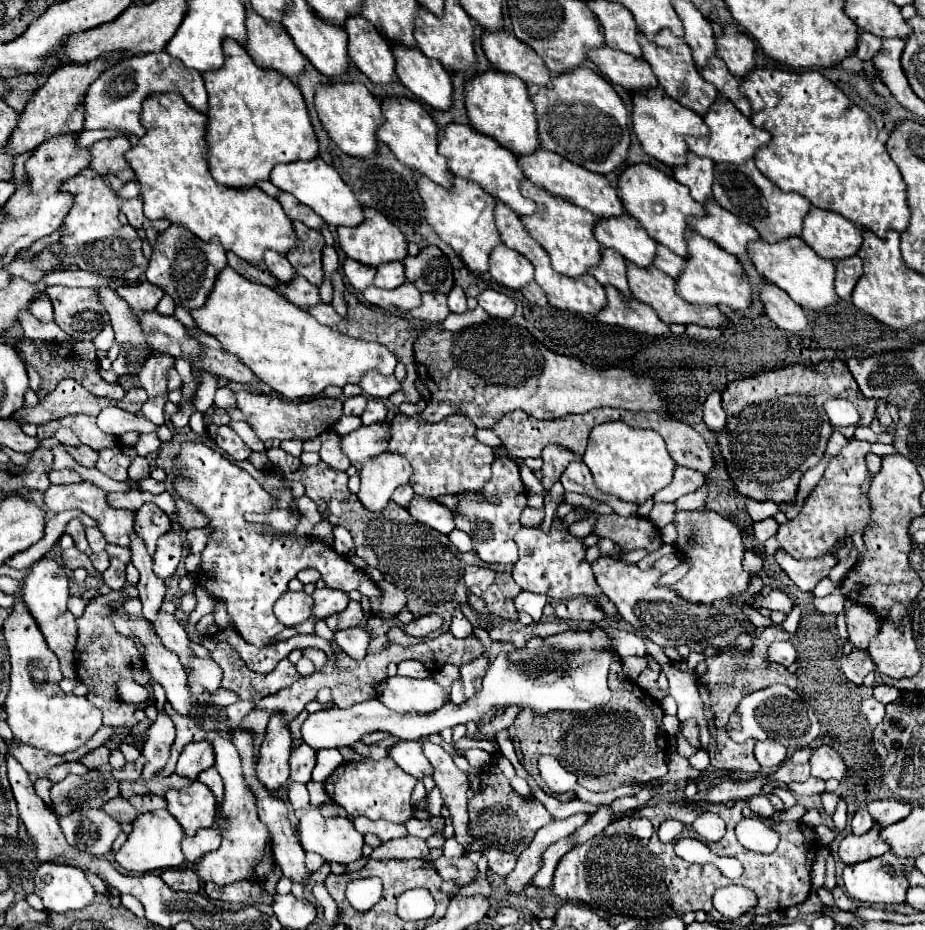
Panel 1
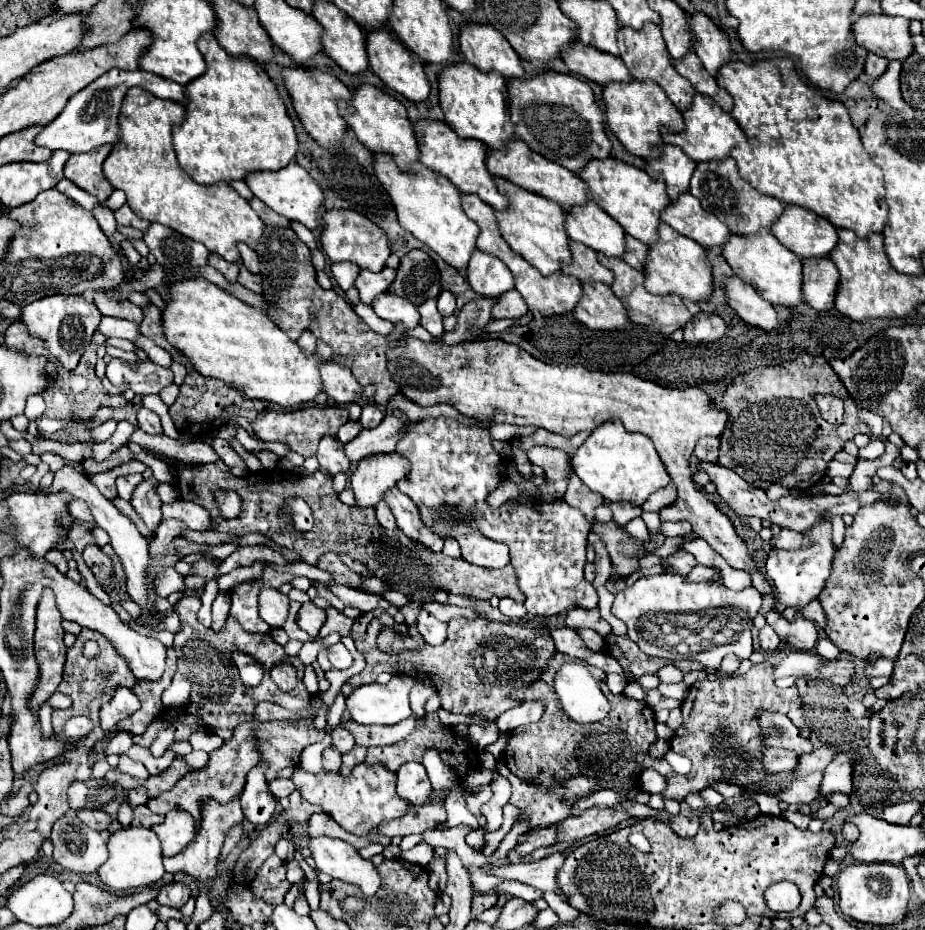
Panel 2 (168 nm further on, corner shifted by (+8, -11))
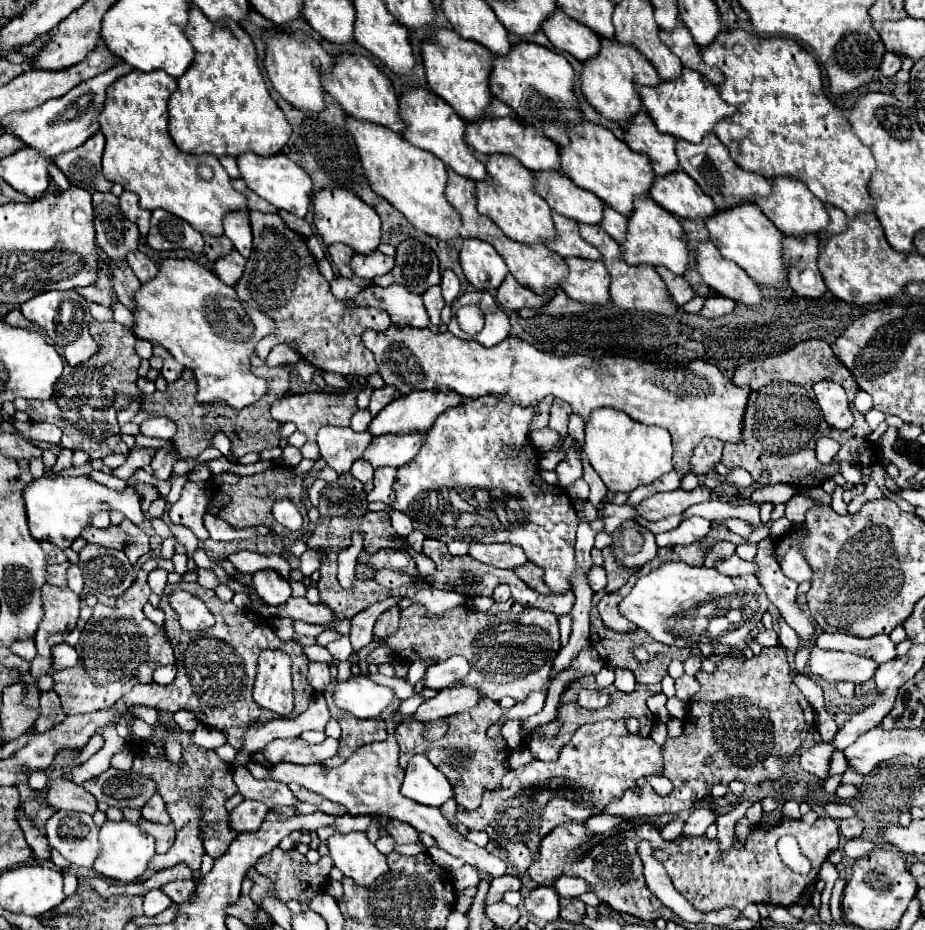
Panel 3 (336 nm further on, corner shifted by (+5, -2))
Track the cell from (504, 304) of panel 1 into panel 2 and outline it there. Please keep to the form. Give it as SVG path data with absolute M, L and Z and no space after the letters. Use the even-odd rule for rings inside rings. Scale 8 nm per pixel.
M510 290L506 294L500 296L500 300L492 306L492 318L500 320L500 318L510 318L510 320L518 320L528 312L524 298L520 298L520 294L516 290Z

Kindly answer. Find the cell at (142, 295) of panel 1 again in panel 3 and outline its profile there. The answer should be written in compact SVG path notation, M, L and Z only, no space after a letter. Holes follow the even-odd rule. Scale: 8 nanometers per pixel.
M101 261L101 265L99 265L99 281L95 281L95 285L87 285L87 287L75 289L75 291L81 293L81 297L87 297L87 301L91 301L91 303L99 303L99 305L109 307L111 297L115 297L115 293L113 293L113 287L111 287L107 265Z

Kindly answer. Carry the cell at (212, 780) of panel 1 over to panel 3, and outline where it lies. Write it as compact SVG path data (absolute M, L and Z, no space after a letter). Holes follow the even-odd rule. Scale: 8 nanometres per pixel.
M245 767L235 769L235 785L245 799L263 801L265 805L269 805L269 809L279 805L293 807L295 803L299 803L299 799L289 791L285 783L277 783L271 779L255 779Z

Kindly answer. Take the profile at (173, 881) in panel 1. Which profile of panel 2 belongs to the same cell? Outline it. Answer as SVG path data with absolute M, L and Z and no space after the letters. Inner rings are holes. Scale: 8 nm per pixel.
M172 882L160 888L156 900L164 906L174 906L174 908L182 908L190 898L190 888L182 882Z

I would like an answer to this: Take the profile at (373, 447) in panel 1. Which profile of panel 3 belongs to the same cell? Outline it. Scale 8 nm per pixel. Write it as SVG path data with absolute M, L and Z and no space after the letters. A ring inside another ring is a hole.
M451 389L415 391L409 393L409 397L399 397L387 405L369 425L369 433L377 437L383 433L429 431L441 413L461 403L463 397L451 393Z

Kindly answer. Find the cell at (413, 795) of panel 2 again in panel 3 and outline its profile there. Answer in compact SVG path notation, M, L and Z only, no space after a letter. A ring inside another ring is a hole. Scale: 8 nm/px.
M415 755L409 761L401 793L421 805L431 807L441 807L447 799L455 799L451 783L423 755Z

